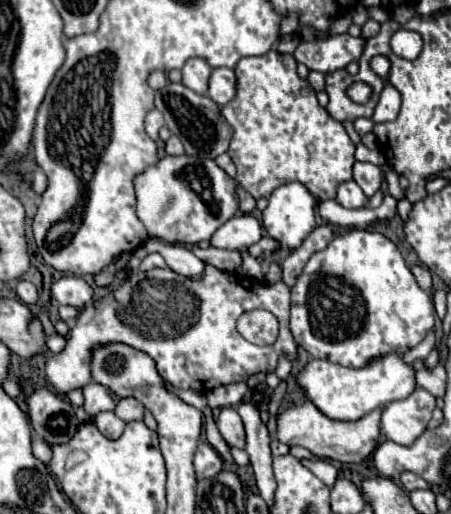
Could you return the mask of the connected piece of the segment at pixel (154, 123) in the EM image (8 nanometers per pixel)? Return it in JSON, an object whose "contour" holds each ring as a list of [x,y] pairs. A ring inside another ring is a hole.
{"contour":[[[152,110],[148,112],[146,116],[146,122],[144,122],[144,128],[146,128],[146,134],[152,138],[152,140],[158,140],[158,130],[164,126],[164,118],[158,110]]]}

